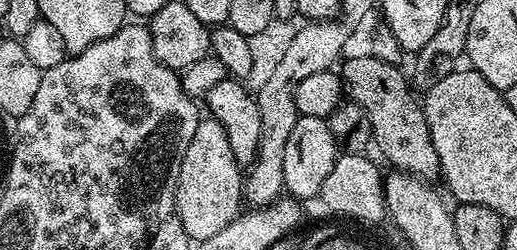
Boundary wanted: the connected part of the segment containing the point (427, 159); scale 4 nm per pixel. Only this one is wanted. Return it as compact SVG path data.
M374 56L346 59L342 66L341 81L345 87L346 97L352 102L361 104L361 108L365 108L369 112L369 124L373 124L371 141L377 147L377 150L379 146L380 152L387 157L387 162L391 165L391 168L404 174L411 174L415 178L422 178L424 180L438 179L440 172L437 148L433 148L433 140L429 132L427 117L423 111L420 99L418 97L414 98L416 95L409 85L408 75L404 71L402 74L398 70L400 67L396 63L386 62Z

